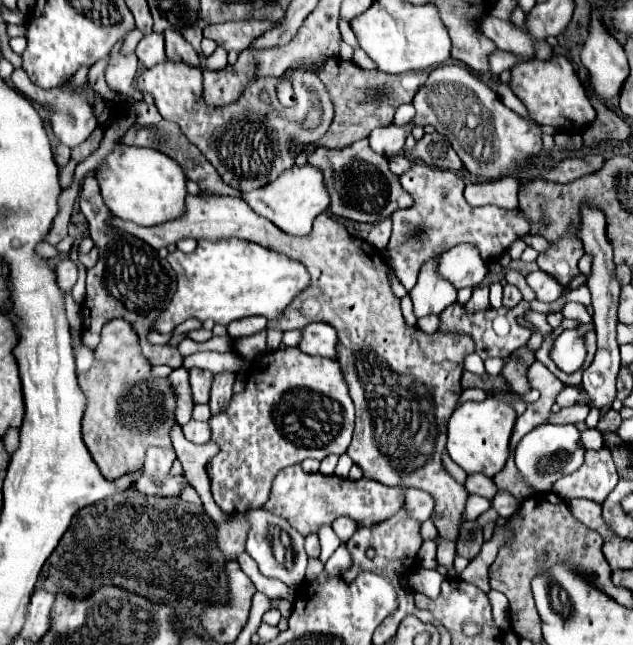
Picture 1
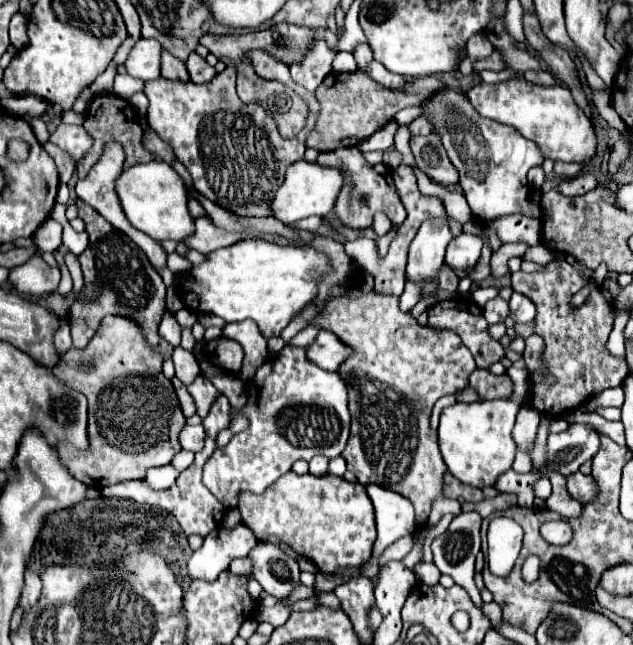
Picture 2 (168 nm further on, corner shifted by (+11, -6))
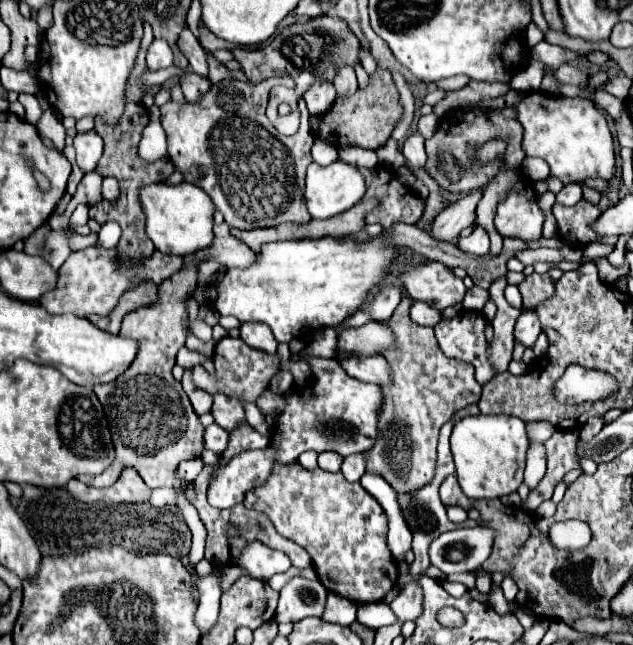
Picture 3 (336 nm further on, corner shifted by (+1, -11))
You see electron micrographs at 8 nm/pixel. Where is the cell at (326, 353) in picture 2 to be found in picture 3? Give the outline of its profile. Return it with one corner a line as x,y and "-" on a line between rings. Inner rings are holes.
346,356
346,360
338,360
346,374
360,382
386,384
390,380
388,362
382,356
366,356
366,360
358,360
358,356

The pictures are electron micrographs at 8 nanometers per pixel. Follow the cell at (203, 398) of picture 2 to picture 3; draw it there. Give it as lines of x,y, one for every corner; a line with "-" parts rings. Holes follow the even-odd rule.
214,394
212,416
218,426
232,430
238,422
244,420
244,408
242,408
240,400
236,400
236,398
228,398
224,394

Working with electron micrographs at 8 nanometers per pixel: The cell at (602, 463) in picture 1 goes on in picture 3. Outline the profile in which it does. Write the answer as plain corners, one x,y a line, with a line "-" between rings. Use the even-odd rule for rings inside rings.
556,430
556,434
544,442
548,470
538,486
530,490
526,498
528,510
536,510
542,502
551,499
562,476
574,468
580,468
580,462
576,458
576,442
578,430

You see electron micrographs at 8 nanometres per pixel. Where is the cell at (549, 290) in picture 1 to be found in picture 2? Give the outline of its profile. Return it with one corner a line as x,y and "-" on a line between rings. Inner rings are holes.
514,293
510,299
510,317
514,319
514,323
530,323
534,321
534,315
536,307
532,305
532,301
520,293

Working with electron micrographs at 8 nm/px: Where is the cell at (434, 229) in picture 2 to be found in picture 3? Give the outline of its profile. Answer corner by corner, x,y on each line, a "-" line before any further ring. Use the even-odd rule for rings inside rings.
472,192
466,198
456,200
444,212
440,212
432,224
430,234
440,242
454,242
460,232
476,222
476,204
482,198
482,192

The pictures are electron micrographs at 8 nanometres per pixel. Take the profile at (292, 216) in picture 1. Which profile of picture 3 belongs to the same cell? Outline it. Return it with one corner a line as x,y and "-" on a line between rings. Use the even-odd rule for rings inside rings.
336,160
334,164
330,164
326,168
316,162
312,162
308,166
304,200
306,200
308,214
312,218
330,218
334,214
340,214
340,212
352,208
354,204
358,204
362,200
364,192
366,192
366,186
364,186
364,178
360,176
360,172
342,160

